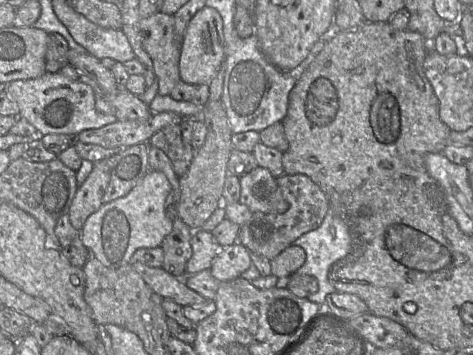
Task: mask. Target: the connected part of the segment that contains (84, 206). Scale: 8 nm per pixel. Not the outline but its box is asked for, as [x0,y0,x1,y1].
[67,158,110,231]

